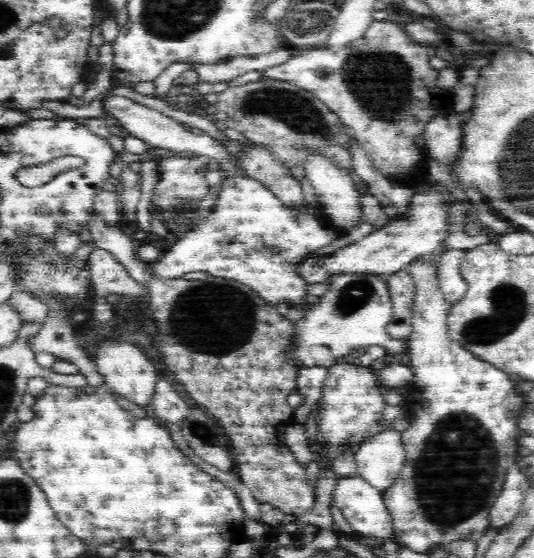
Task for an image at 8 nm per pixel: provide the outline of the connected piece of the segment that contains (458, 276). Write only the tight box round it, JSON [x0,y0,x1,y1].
[438,250,468,305]

